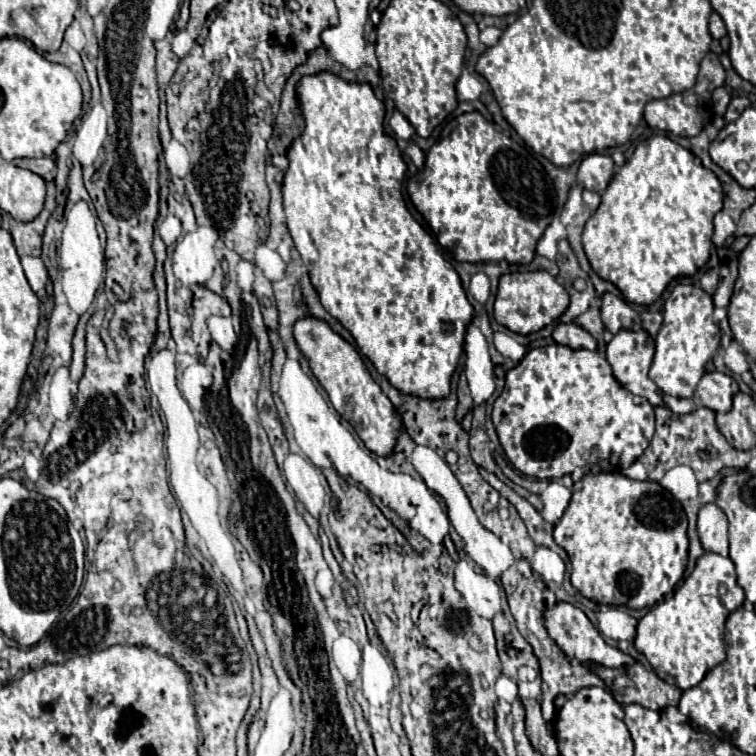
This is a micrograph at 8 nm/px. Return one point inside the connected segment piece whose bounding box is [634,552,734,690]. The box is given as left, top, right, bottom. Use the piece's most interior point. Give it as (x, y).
(673, 636)

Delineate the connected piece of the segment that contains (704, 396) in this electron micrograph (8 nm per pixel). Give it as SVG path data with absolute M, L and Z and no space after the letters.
M722 372L704 374L696 388L700 404L714 412L728 412L732 408L732 398L736 392L738 392L736 380Z

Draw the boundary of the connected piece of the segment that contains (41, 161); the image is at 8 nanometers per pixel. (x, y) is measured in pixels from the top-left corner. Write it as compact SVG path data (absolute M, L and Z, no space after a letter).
M16 158L14 164L18 168L26 168L32 170L40 176L46 176L50 170L54 170L54 160L52 158Z

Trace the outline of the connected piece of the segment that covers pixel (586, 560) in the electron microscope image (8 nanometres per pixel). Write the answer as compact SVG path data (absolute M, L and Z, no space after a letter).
M586 474L582 480L574 482L572 486L572 500L562 516L562 520L554 526L554 542L558 542L558 546L562 546L570 558L572 564L572 572L570 572L570 582L572 586L588 600L598 602L598 604L610 604L610 606L628 606L628 608L650 608L654 604L658 604L666 594L674 592L674 586L678 584L678 580L684 574L686 562L688 562L688 536L686 536L686 514L682 510L682 504L668 492L664 490L658 482L638 482L638 480L630 480L622 474Z

